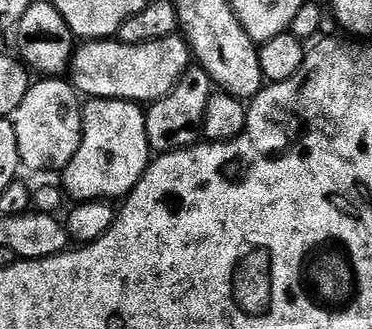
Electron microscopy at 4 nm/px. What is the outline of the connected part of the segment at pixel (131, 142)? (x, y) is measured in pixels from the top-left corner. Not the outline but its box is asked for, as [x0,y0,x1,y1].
[60,98,152,202]

